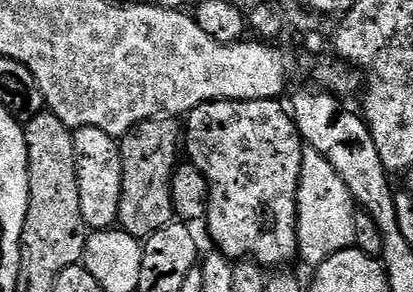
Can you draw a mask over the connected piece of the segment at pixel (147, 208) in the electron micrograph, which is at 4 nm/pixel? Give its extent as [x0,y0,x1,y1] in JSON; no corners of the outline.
[117,118,183,242]

